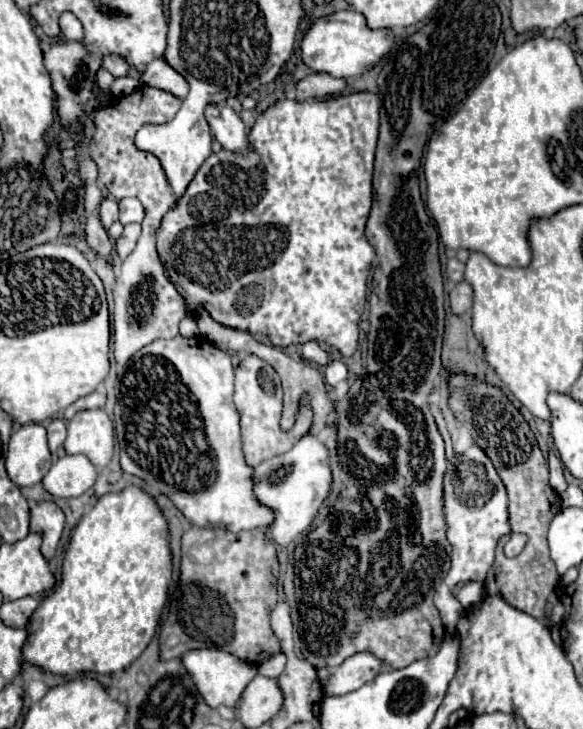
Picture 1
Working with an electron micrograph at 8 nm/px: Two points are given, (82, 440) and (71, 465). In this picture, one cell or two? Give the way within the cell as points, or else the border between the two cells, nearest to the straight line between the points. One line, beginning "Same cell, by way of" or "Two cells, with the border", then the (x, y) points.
Two cells, with the border (67, 455), (84, 454), (95, 466)

